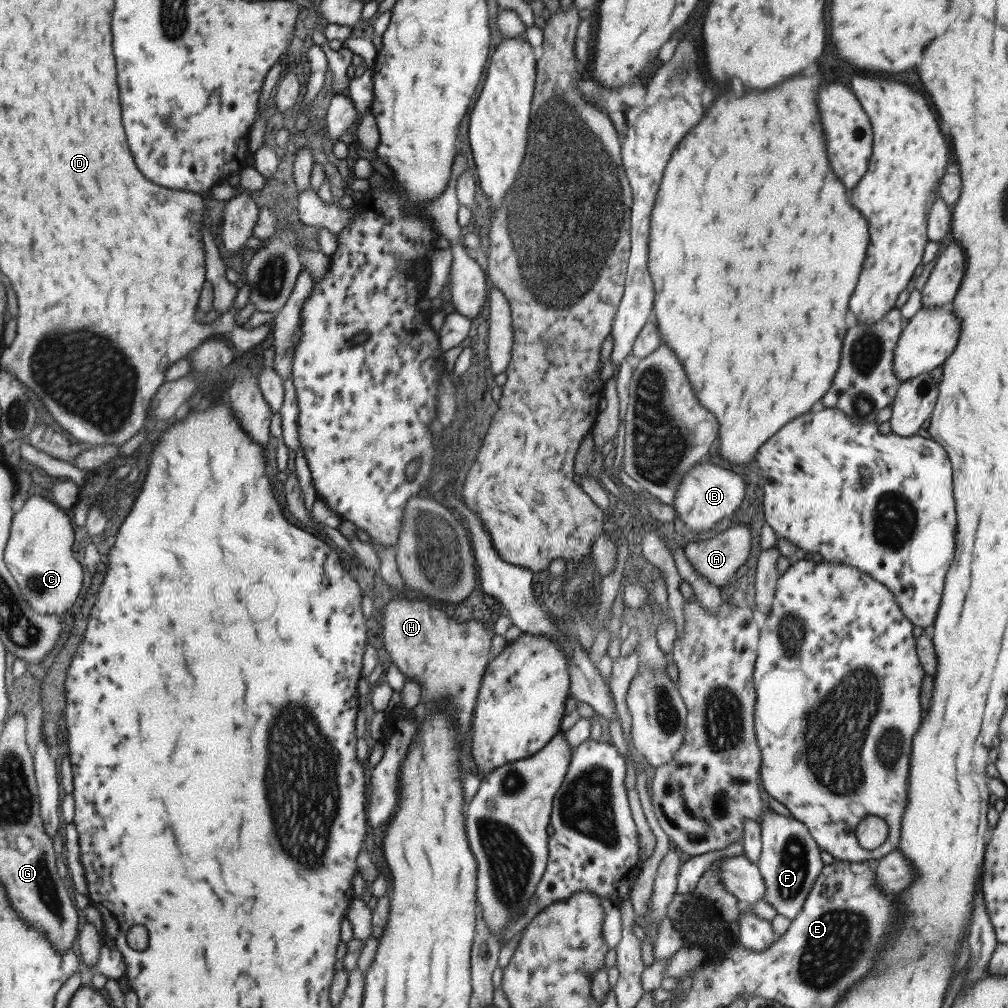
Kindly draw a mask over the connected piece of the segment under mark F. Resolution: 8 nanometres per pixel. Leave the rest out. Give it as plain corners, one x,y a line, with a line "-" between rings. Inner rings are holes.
776,812
760,816
761,850
756,860
764,884
763,902
767,902
777,915
793,919
802,909
823,862
819,857
820,848
809,834
807,827
794,818
781,816

